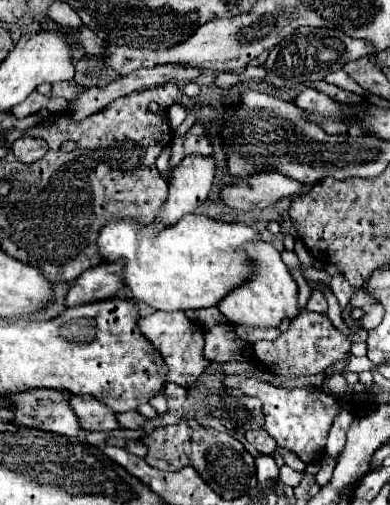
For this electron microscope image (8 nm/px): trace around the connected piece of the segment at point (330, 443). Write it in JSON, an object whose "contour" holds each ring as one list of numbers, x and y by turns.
{"contour":[[339,414,333,422,333,428,329,432,329,438,327,438,327,446,325,446,325,458,333,458,337,460,345,448,345,442,347,442,347,428,349,424,353,422,353,416,351,414]]}

